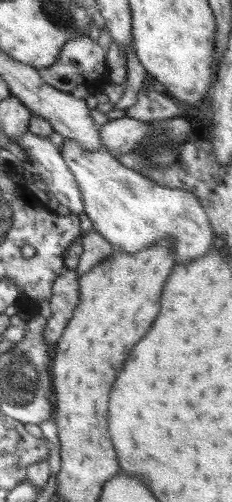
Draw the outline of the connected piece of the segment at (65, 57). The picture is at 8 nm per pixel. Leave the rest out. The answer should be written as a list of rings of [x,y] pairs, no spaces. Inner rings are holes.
[[[83,32],[77,33],[69,42],[63,45],[59,57],[53,65],[45,68],[38,68],[37,72],[45,84],[53,86],[61,92],[71,93],[77,86],[86,86],[92,91],[97,88],[105,87],[111,82],[111,69],[106,62],[106,52],[99,43],[89,37],[89,34],[83,35]]]

